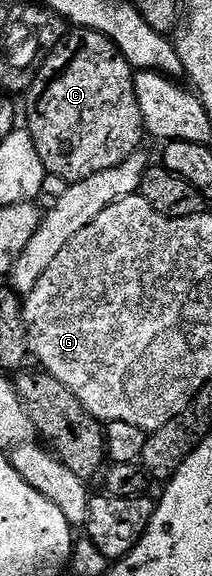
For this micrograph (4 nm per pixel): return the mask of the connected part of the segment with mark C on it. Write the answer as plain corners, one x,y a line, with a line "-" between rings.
75,27
67,31
61,42
44,57
30,91
25,93
26,124
25,131
30,133
36,146
36,154
40,154
40,162
44,162
47,173
51,177
59,176
62,182
73,182
92,178
92,174
100,174
104,170
112,170
112,166
120,166
133,152
143,147
140,106
134,93
135,69
120,54
120,50
107,36
93,32
90,28

